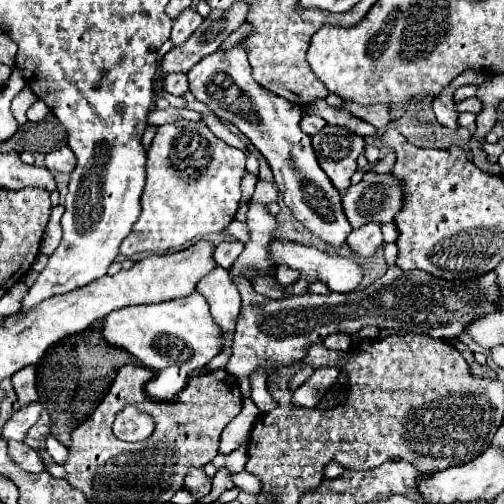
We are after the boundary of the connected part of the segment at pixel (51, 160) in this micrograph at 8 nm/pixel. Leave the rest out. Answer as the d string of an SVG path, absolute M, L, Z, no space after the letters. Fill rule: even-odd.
M58 148L46 154L46 168L70 174L76 168L76 156L68 148Z

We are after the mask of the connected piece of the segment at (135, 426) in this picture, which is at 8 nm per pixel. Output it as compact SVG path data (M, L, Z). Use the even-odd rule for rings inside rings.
M126 406L124 410L120 410L120 414L116 414L112 432L116 438L124 440L124 442L140 442L144 438L148 438L154 430L154 422L152 416L140 408L132 408Z

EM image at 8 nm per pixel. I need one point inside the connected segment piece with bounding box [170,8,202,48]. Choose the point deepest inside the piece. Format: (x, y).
(189, 20)

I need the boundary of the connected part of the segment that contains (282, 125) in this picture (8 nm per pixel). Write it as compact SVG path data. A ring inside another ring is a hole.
M236 44L230 52L214 52L206 56L188 72L188 82L190 92L200 102L204 102L220 120L234 124L242 134L246 134L254 148L258 148L260 154L268 160L274 174L274 184L282 192L290 212L324 242L340 248L352 226L342 212L340 192L318 166L312 138L300 128L300 108L292 102L284 102L284 98L276 98L276 94L256 84L246 50L240 44Z

